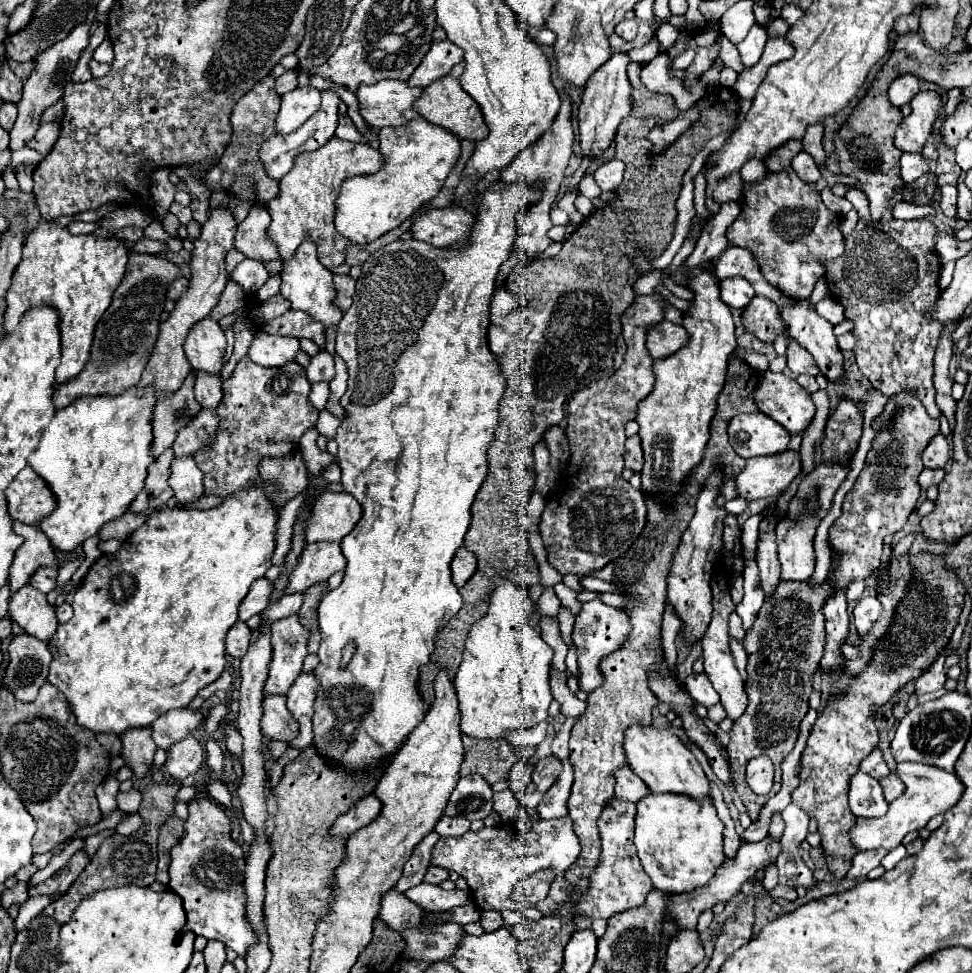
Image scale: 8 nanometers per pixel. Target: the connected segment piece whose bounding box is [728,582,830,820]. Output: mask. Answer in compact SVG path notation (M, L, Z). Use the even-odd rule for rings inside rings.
M778 584L774 596L764 602L758 612L758 620L754 628L746 632L744 648L748 652L748 680L746 694L748 706L746 712L734 720L730 728L730 744L728 744L728 760L730 774L734 776L734 790L744 802L750 818L758 816L764 802L770 800L780 788L780 764L794 748L794 740L798 738L798 724L808 712L808 696L812 692L812 676L818 670L820 658L824 654L824 616L822 616L822 600L830 594L826 584L812 588L806 584ZM756 756L768 756L776 766L774 788L766 796L756 796L746 780L746 764Z

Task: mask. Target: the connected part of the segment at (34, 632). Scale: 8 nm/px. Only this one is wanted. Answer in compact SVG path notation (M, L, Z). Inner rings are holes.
M30 584L12 592L8 600L8 616L30 636L40 640L50 640L58 626L54 606L48 604L46 594L30 588Z

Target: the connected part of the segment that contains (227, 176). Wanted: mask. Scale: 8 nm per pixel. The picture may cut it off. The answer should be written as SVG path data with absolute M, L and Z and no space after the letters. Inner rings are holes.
M264 76L248 94L244 94L236 106L234 106L234 112L232 112L232 128L234 128L234 134L232 134L232 140L228 144L228 148L224 150L218 166L214 166L208 174L206 174L206 182L208 186L212 188L224 188L228 190L230 184L234 182L234 176L240 176L240 174L246 174L246 176L254 176L258 180L258 200L272 200L276 194L278 194L278 182L276 180L270 180L264 172L264 166L260 162L260 144L264 140L268 140L270 136L276 136L274 132L274 120L278 116L278 110L280 110L280 96L276 94L274 90L274 76Z

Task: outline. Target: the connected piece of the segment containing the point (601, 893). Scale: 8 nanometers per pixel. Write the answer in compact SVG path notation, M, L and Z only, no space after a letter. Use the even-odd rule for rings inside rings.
M610 798L606 808L602 810L598 818L598 830L600 830L600 840L602 840L602 850L600 850L600 860L596 870L590 876L588 890L576 898L574 914L596 920L596 918L610 918L614 910L630 910L638 908L644 900L646 894L652 890L650 878L646 876L640 858L634 848L634 816L636 816L636 804L622 800L622 798Z

